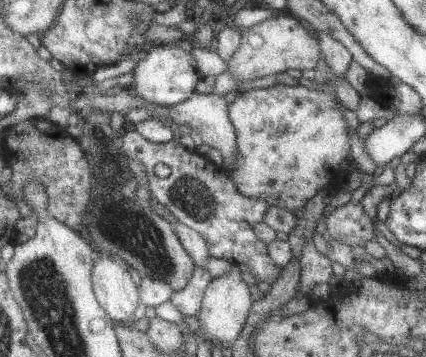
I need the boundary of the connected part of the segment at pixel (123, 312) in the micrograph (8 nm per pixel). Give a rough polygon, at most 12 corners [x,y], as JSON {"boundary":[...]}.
{"boundary":[[97,256],[95,294],[116,324],[134,321],[138,290],[124,262]]}

